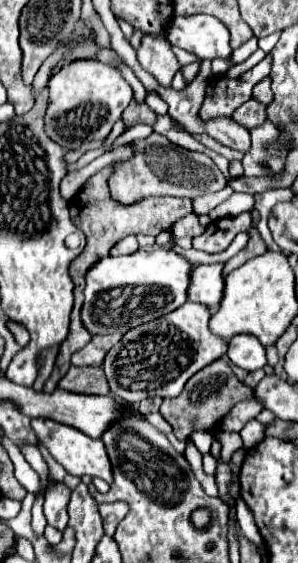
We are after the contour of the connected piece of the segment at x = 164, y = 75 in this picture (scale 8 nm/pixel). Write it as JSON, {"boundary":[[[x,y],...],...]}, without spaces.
{"boundary":[[[145,34],[141,46],[137,48],[137,60],[149,74],[159,80],[161,86],[171,86],[175,72],[181,70],[165,36],[153,38],[151,34]]]}

